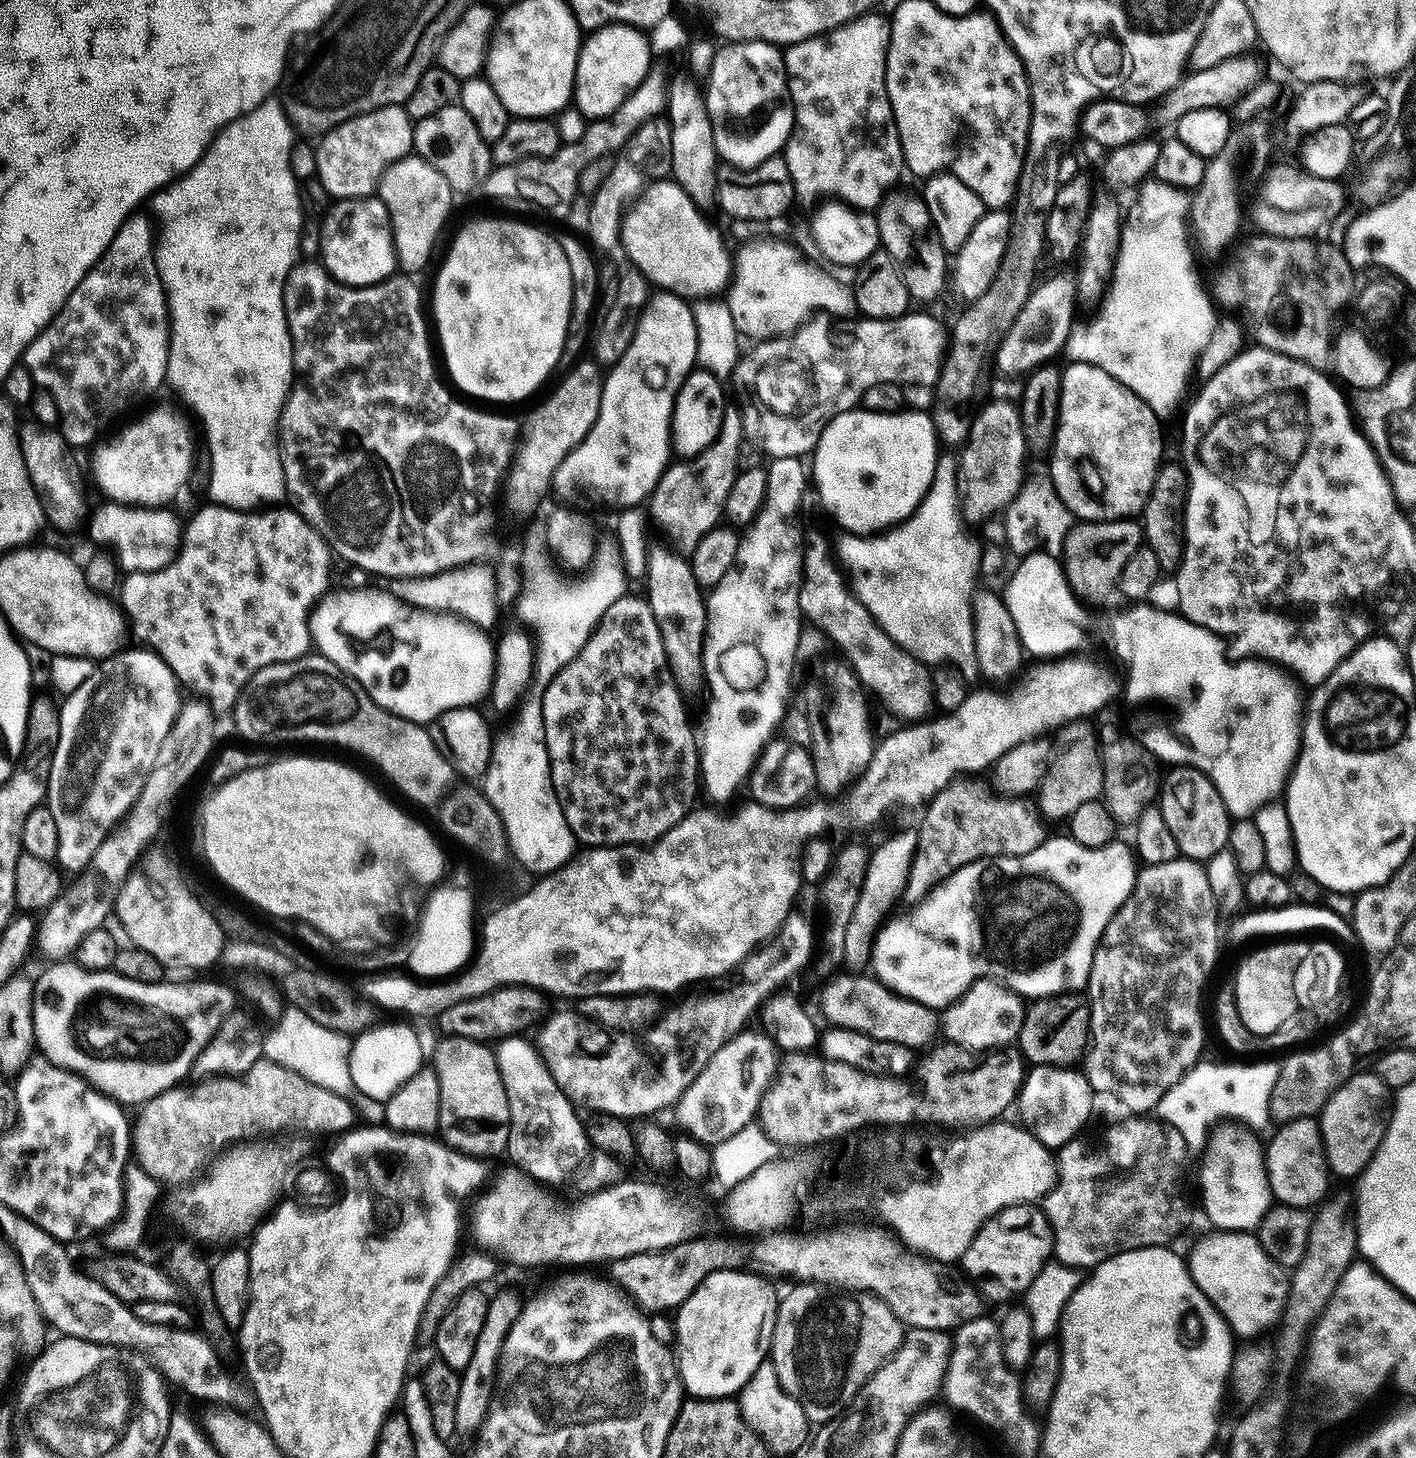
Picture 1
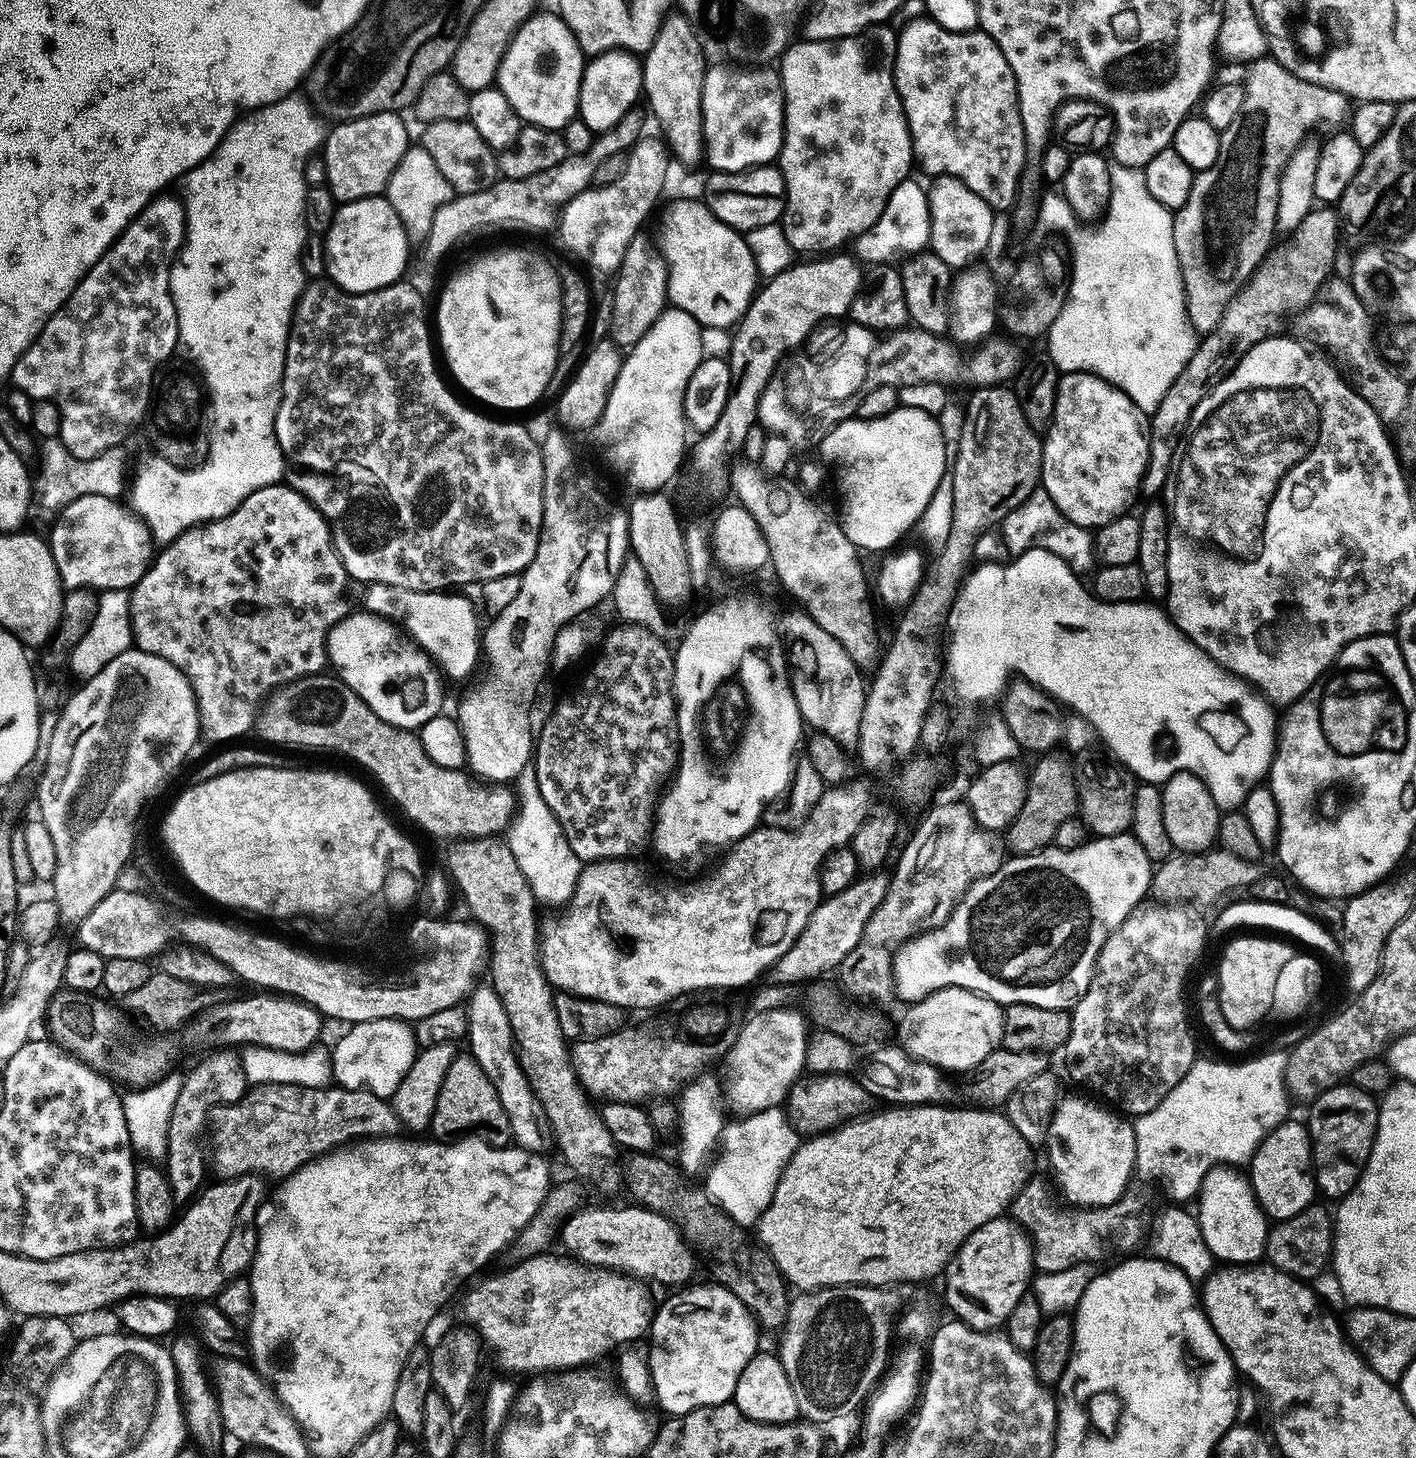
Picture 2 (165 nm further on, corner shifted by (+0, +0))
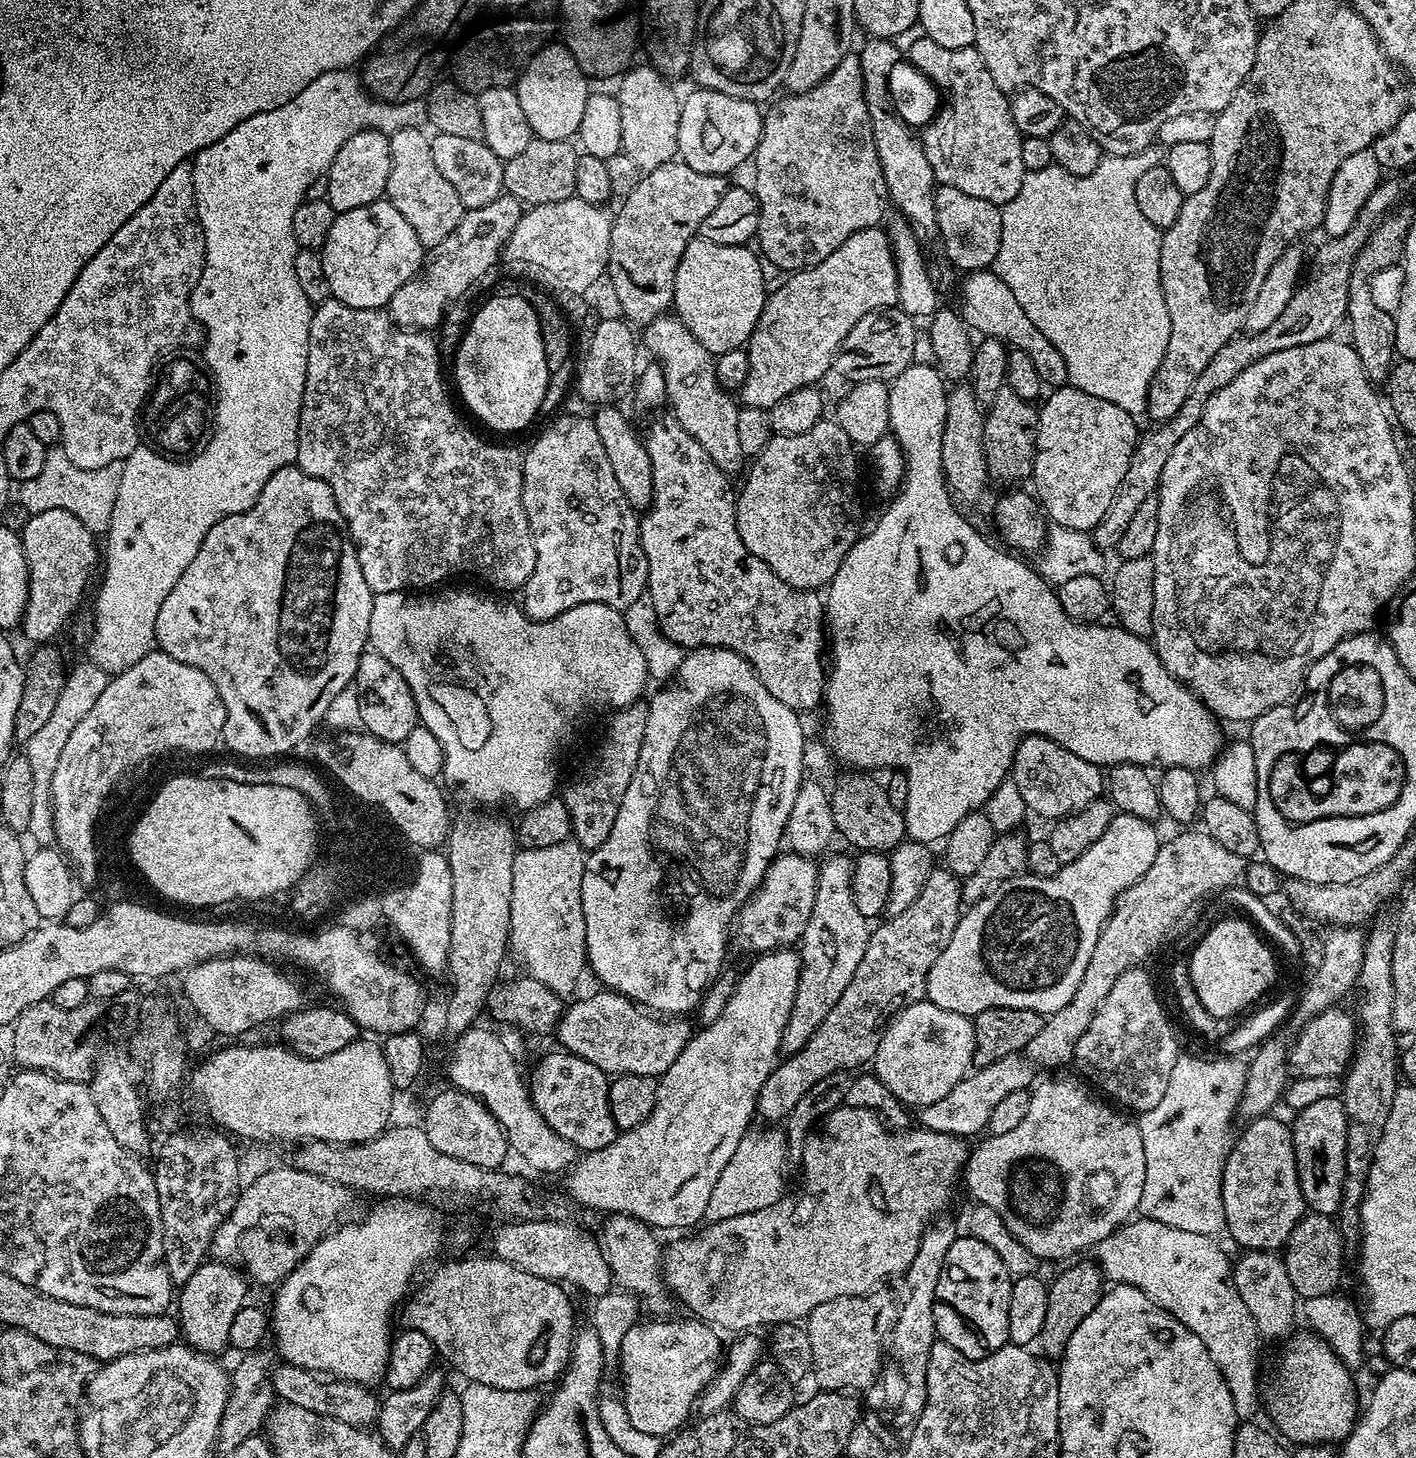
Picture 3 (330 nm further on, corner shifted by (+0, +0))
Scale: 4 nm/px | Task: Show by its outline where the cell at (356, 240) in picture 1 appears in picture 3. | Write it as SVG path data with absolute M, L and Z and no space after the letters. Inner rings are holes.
M381 198L366 206L339 213L334 226L330 226L330 234L326 237L320 257L326 270L326 282L330 282L331 299L355 308L384 308L396 291L421 271L426 260L426 249L418 242L418 234L410 230L410 222L394 210L387 198Z

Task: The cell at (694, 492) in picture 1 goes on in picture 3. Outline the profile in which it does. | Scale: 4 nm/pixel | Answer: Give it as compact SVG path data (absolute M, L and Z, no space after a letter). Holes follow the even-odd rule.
M877 226L858 230L858 234L850 234L830 258L822 258L818 266L804 268L800 272L791 273L785 284L767 293L764 309L758 318L756 328L746 345L748 369L744 383L738 389L738 400L745 408L769 409L786 394L799 388L815 385L828 371L833 371L834 361L841 351L846 334L866 314L878 308L891 308L897 303L900 287L896 273L896 257L892 254L892 242L887 231Z

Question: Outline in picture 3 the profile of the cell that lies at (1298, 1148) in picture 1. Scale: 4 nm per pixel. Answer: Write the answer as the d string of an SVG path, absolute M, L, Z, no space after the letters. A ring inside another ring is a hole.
M1260 1114L1257 1120L1245 1130L1244 1133L1235 1137L1232 1148L1228 1151L1228 1160L1224 1164L1224 1177L1222 1178L1222 1202L1224 1203L1224 1223L1226 1225L1227 1235L1232 1235L1232 1240L1236 1244L1241 1244L1241 1249L1254 1252L1271 1252L1273 1250L1283 1249L1284 1244L1290 1238L1294 1226L1306 1214L1306 1205L1304 1195L1298 1182L1298 1170L1296 1169L1296 1159L1294 1158L1294 1142L1292 1141L1292 1130L1287 1123L1283 1124L1276 1114Z

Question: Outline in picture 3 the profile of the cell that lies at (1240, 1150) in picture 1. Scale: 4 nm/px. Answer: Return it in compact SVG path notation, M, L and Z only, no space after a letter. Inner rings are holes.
M1248 1250L1243 1255L1240 1261L1238 1259L1235 1261L1232 1280L1238 1294L1242 1294L1242 1302L1246 1302L1254 1318L1259 1335L1287 1337L1293 1331L1292 1323L1295 1322L1296 1316L1298 1320L1298 1297L1294 1290L1294 1282L1290 1282L1290 1274L1286 1274L1283 1259L1275 1251Z

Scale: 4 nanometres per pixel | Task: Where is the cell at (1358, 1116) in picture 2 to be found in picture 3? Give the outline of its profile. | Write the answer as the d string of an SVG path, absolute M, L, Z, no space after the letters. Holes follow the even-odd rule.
M1340 1096L1321 1098L1319 1102L1299 1109L1295 1113L1296 1121L1291 1121L1294 1158L1298 1170L1298 1182L1304 1195L1305 1205L1311 1211L1323 1216L1335 1217L1344 1201L1344 1181L1346 1179L1346 1154L1348 1153L1348 1115Z

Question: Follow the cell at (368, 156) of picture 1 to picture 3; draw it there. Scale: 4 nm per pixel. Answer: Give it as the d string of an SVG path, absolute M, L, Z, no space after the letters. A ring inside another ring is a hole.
M363 128L358 134L346 138L346 142L342 142L342 150L338 150L327 171L327 200L332 203L334 210L339 214L381 199L388 190L391 157L390 136L387 132L379 132L376 128Z

